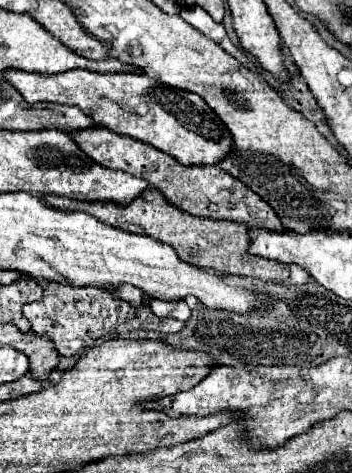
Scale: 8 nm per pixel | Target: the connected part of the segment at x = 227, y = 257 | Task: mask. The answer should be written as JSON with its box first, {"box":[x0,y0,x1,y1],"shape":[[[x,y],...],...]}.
{"box":[43,188,309,284],"shape":[[[155,188],[143,190],[135,200],[129,204],[113,204],[113,202],[79,202],[63,196],[53,196],[47,194],[43,196],[51,208],[67,210],[67,212],[85,212],[95,216],[97,220],[131,232],[131,234],[145,234],[151,236],[163,244],[173,246],[177,256],[197,268],[205,270],[215,270],[221,274],[235,274],[235,276],[249,276],[249,278],[259,278],[265,282],[277,282],[277,284],[305,284],[309,282],[309,274],[295,264],[279,264],[275,260],[265,260],[261,256],[253,256],[247,252],[249,248],[249,230],[245,224],[229,222],[229,220],[211,220],[211,218],[201,218],[201,216],[191,216],[173,204],[169,204],[163,194]]]}

